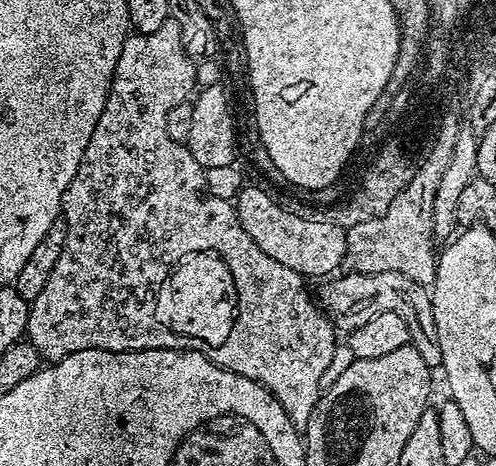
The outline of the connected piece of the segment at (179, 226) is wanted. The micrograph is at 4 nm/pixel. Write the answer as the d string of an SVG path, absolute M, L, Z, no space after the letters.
M167 19L162 29L154 29L154 33L129 34L128 40L122 45L122 53L118 57L118 65L114 69L114 77L110 85L110 93L106 97L106 105L102 109L102 117L98 117L98 125L94 125L94 133L90 133L90 145L86 145L86 153L78 165L78 173L74 173L74 181L64 194L62 217L68 226L64 238L62 257L58 257L58 265L54 265L54 273L50 273L50 281L46 281L46 289L31 300L28 309L27 342L38 349L41 360L57 363L70 353L78 353L82 349L102 349L122 353L123 351L199 351L212 363L225 367L228 371L238 373L258 385L262 385L286 409L290 421L298 429L308 426L314 413L316 403L320 400L322 388L322 372L330 365L330 357L334 357L334 349L338 345L337 328L332 326L323 306L312 300L308 292L305 276L294 269L286 269L282 261L274 261L274 257L262 253L258 245L242 229L242 221L238 217L233 200L214 197L207 191L204 180L205 168L194 161L190 149L180 143L168 132L168 114L175 103L187 100L196 87L196 69L194 60L184 52L182 37L178 29L178 21Z

